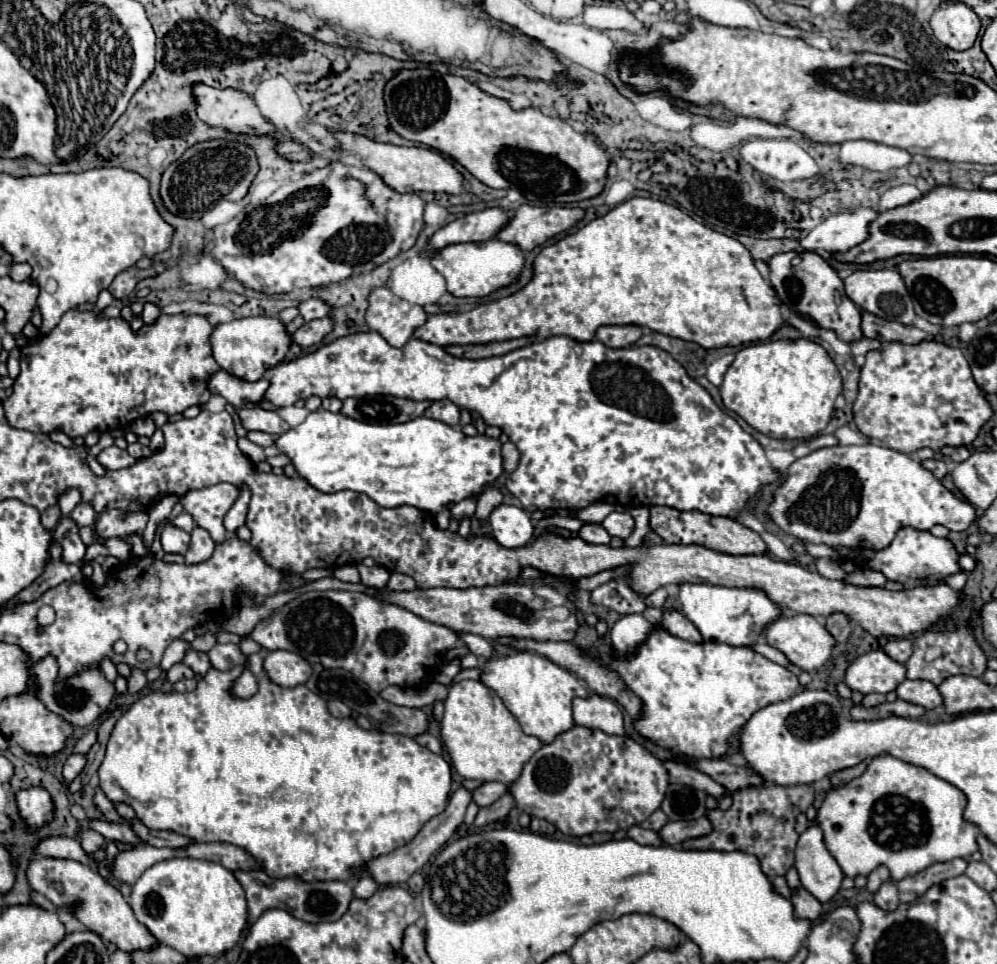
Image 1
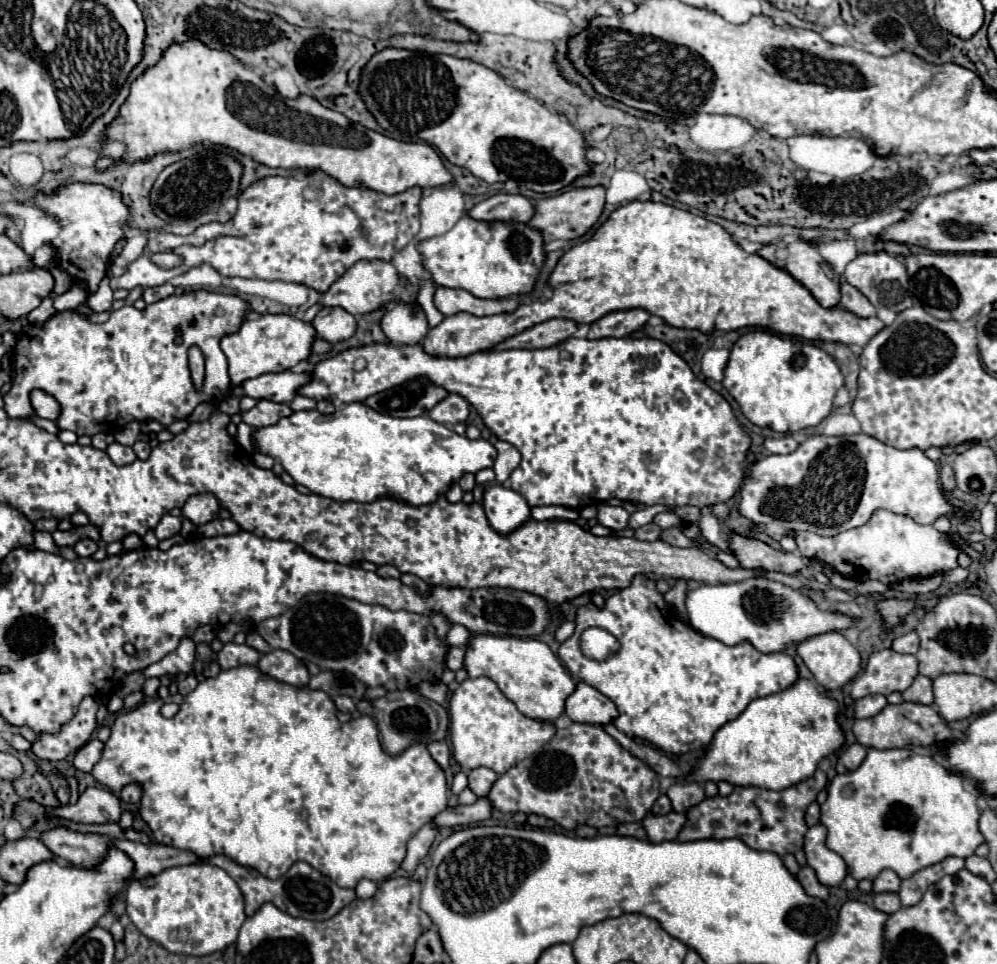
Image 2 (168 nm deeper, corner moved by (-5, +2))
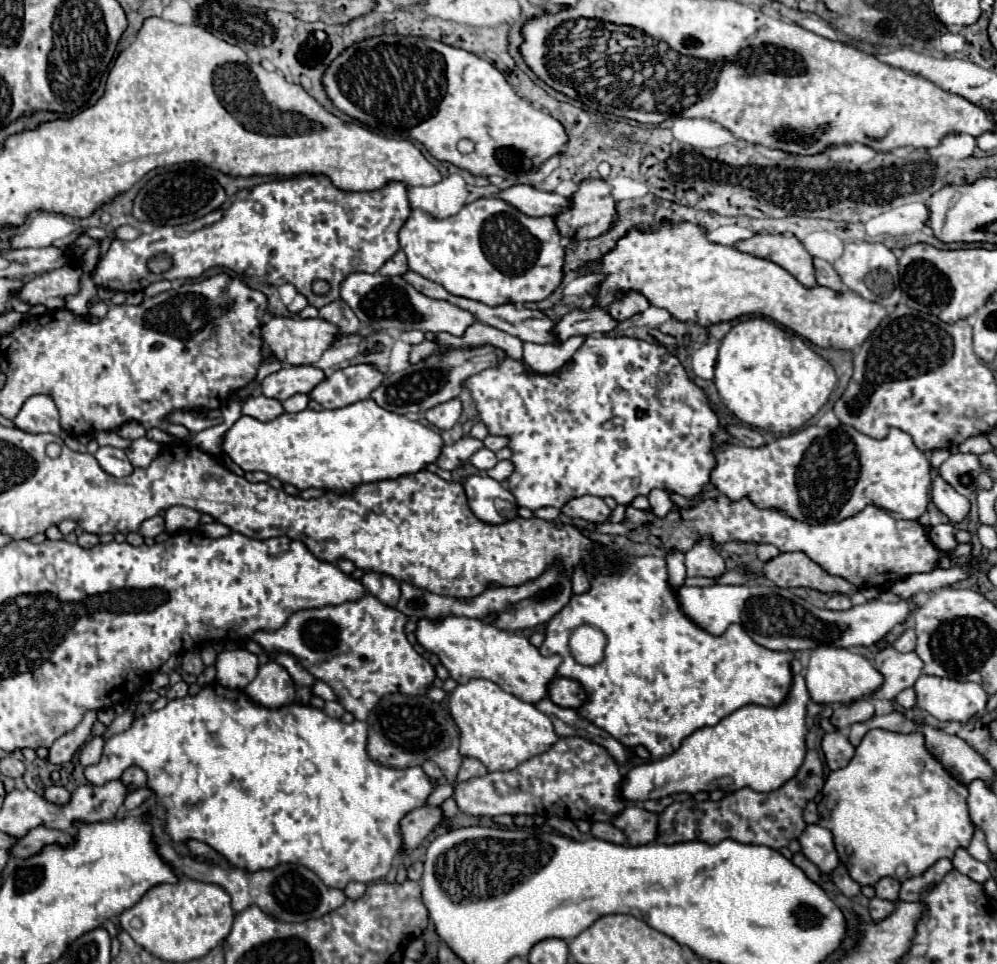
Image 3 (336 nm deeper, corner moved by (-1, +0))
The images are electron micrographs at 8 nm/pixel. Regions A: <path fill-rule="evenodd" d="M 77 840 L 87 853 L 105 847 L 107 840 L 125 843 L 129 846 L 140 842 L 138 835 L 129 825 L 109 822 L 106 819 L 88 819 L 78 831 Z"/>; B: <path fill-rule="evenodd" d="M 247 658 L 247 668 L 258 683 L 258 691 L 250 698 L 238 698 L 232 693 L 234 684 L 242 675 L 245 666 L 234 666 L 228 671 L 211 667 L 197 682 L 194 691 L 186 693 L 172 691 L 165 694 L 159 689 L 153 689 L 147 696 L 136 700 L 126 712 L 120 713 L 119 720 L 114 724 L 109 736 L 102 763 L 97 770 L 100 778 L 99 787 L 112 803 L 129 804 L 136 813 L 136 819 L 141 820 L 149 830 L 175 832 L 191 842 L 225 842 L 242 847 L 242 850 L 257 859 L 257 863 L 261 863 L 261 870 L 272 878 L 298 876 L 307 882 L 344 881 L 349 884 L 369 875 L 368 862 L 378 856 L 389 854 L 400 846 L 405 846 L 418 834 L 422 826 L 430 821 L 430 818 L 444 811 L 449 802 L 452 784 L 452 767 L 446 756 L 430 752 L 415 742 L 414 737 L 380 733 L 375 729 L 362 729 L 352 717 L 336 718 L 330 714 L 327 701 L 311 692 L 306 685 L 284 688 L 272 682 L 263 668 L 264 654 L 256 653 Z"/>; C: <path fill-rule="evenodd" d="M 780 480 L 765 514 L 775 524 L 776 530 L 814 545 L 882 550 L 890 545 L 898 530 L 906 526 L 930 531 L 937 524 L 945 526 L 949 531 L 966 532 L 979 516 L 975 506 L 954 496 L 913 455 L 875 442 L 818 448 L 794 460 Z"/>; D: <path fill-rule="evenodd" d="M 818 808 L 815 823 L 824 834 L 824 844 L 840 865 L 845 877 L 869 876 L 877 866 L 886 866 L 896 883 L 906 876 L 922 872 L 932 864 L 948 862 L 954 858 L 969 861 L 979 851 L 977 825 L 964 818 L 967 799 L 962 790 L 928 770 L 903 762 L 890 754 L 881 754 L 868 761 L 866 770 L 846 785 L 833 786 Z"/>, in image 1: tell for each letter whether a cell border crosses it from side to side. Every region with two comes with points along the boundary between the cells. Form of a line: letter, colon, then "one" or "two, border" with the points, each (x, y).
A: two, border (84, 825), (95, 829), (107, 839)
B: one
C: one
D: one

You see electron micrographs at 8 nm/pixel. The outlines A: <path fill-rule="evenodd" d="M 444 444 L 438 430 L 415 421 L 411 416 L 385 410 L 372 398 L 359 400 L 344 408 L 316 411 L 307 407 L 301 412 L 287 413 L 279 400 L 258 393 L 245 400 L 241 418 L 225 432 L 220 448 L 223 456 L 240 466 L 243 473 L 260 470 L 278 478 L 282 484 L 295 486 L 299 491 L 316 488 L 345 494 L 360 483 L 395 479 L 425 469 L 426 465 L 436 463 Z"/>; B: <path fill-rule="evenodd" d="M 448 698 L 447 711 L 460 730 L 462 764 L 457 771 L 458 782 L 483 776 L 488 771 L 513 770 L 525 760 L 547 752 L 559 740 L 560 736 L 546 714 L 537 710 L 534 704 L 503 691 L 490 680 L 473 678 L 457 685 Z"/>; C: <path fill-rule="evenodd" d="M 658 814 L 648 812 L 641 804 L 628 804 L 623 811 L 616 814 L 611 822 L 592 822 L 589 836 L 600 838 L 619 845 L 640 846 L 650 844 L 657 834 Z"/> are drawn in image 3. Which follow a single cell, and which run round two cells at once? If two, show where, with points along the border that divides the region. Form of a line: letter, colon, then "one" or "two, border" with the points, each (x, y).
A: two, border (285, 412), (268, 421), (261, 421), (251, 415), (242, 415)
B: two, border (462, 757), (476, 757), (488, 770)
C: two, border (611, 821), (622, 832), (628, 844)

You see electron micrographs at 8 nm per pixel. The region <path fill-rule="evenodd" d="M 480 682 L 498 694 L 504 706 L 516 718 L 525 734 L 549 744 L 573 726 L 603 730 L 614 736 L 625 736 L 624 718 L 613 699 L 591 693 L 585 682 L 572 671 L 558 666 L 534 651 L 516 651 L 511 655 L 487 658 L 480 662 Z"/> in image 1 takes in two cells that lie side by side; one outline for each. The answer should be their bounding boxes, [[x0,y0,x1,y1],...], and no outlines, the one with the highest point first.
[[479,651,591,744],[572,693,625,736]]

